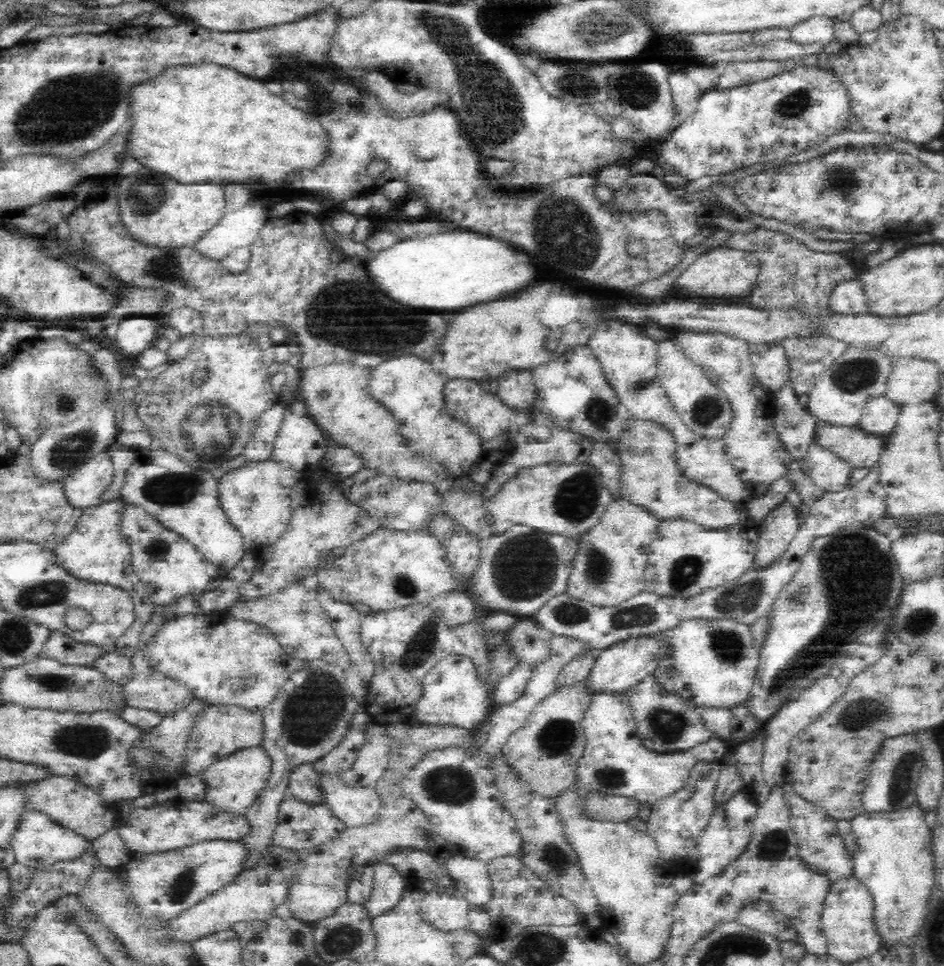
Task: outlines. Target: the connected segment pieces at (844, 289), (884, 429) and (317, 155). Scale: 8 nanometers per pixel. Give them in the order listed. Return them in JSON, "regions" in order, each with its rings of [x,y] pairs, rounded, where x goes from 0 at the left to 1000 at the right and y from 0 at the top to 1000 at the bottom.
{"regions":[[[[905,288],[890,291],[879,302],[876,308],[875,321],[892,323],[916,323],[914,306],[910,294]]],[[[932,409],[928,414],[919,413],[915,420],[915,433],[911,437],[911,443],[918,447],[939,452],[951,442],[953,422],[948,416]]],[[[229,66],[191,68],[178,72],[169,83],[151,88],[143,95],[146,126],[142,130],[140,145],[136,147],[135,157],[139,166],[148,164],[153,172],[176,178],[195,190],[225,188],[258,192],[258,188],[278,184],[284,188],[299,186],[299,180],[305,182],[309,178],[335,176],[347,164],[352,142],[341,129],[339,119],[316,114],[298,91],[284,89],[245,70]]]]}

